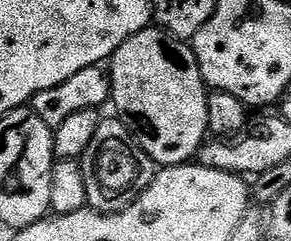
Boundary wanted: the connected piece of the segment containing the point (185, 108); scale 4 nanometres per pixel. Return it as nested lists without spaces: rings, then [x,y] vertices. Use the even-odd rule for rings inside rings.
[[[150,26],[139,34],[132,35],[131,38],[123,42],[123,46],[119,46],[119,50],[115,52],[113,57],[109,60],[109,81],[110,81],[110,97],[113,106],[116,106],[118,117],[124,120],[125,124],[132,129],[134,136],[143,146],[143,150],[147,151],[148,157],[153,160],[154,165],[158,167],[173,167],[175,165],[181,165],[190,163],[201,151],[201,147],[206,143],[209,134],[209,123],[207,122],[207,102],[208,87],[205,80],[202,78],[202,71],[199,70],[198,60],[194,56],[192,47],[182,39],[178,37],[170,36],[164,29]]]

